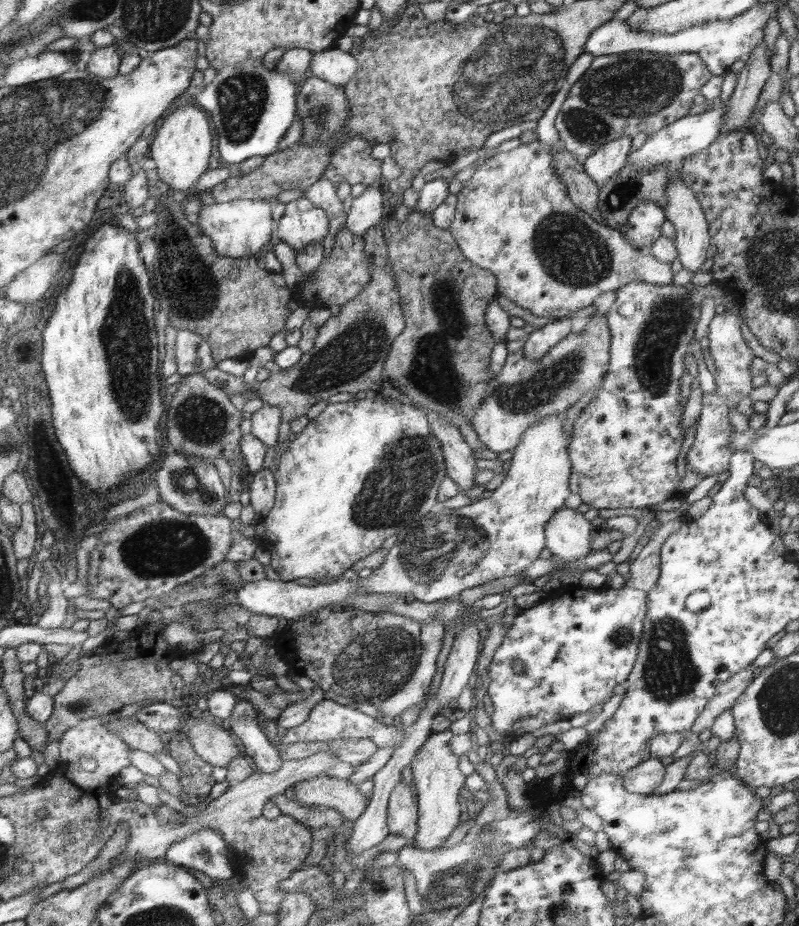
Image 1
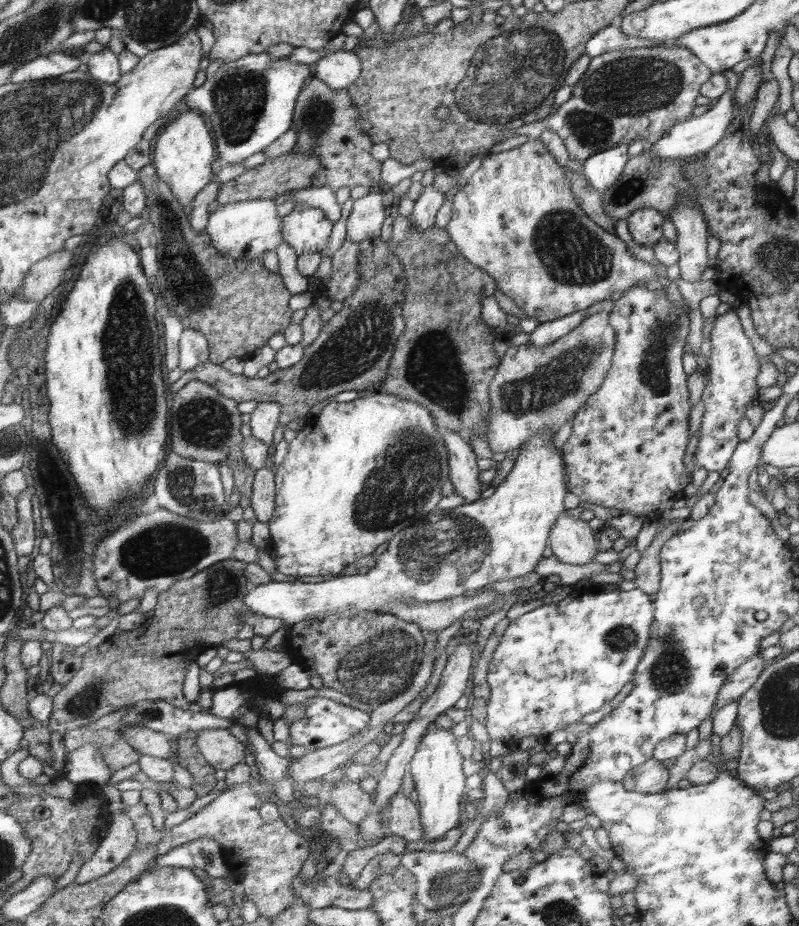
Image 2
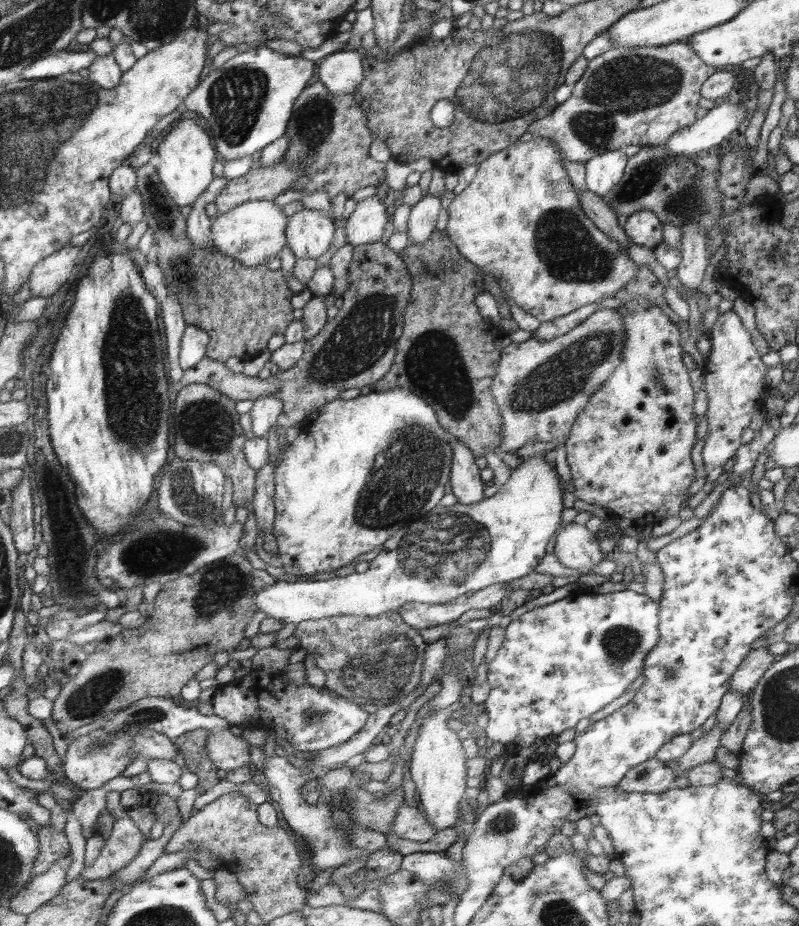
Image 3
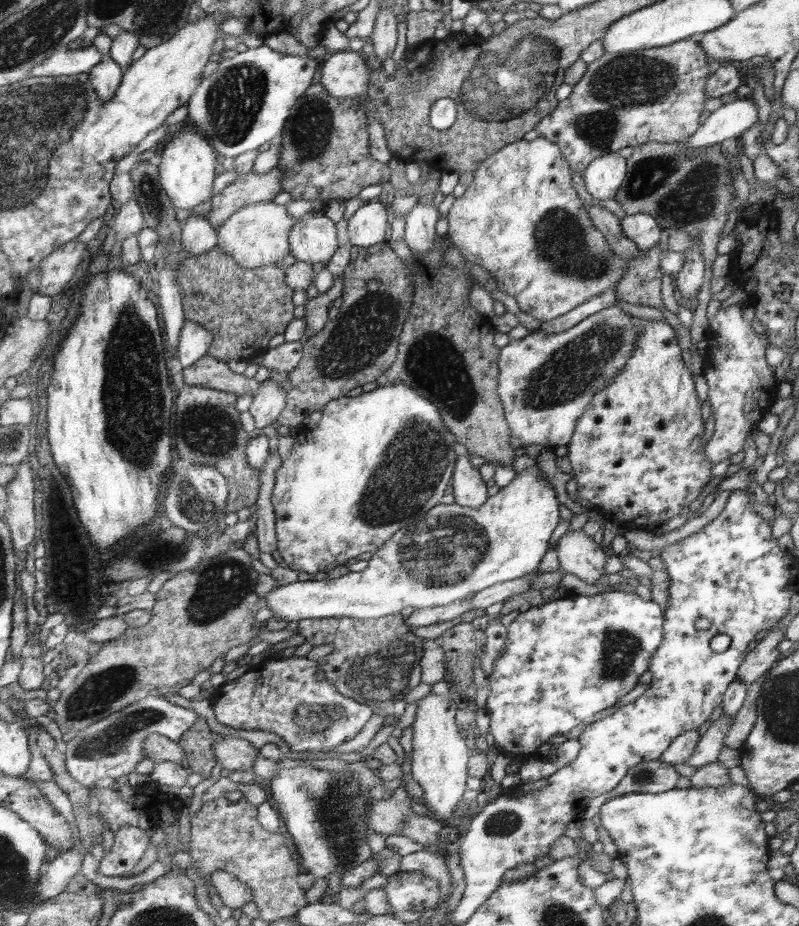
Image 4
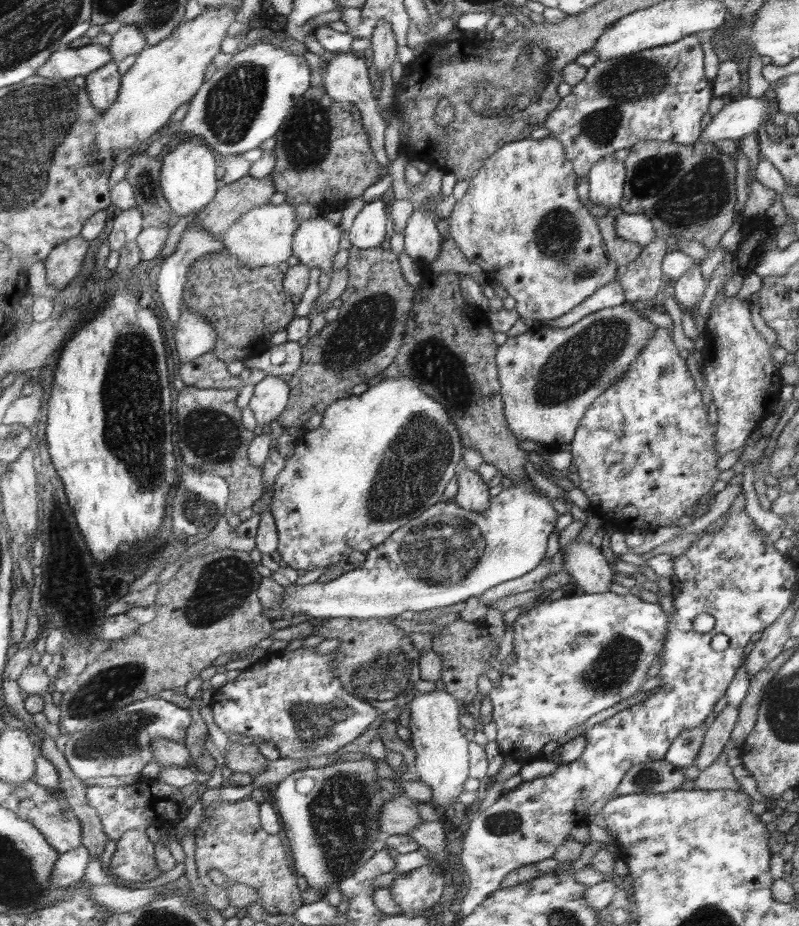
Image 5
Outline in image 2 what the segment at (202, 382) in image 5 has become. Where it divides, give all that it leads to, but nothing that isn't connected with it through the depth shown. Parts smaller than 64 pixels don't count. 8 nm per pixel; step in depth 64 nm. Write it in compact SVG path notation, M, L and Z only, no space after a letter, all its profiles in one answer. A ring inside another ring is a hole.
M380 237L364 240L360 243L362 280L358 288L353 292L352 296L343 301L340 311L335 313L332 318L324 321L320 330L320 335L308 348L305 348L304 355L300 362L294 364L287 369L278 369L278 371L270 373L265 378L248 378L247 376L230 373L224 369L221 364L213 363L208 360L204 364L198 365L196 368L186 371L176 382L171 384L170 389L170 408L172 408L172 398L185 384L191 380L199 380L210 386L216 387L218 391L226 395L228 398L234 399L237 403L248 400L256 402L277 402L282 406L282 422L286 416L288 420L296 420L302 416L308 415L308 410L314 404L320 404L322 400L329 398L334 400L334 396L344 390L367 390L369 392L377 392L382 386L386 375L394 346L398 339L405 333L404 304L406 278L405 271L402 270L401 260L393 254L388 242L383 242Z

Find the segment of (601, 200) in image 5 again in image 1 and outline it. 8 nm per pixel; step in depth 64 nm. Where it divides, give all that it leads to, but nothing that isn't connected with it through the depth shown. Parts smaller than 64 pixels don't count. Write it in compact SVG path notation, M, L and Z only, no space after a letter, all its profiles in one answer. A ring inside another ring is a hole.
M623 136L599 146L582 162L586 174L593 178L600 188L606 186L627 164L630 148L630 136Z

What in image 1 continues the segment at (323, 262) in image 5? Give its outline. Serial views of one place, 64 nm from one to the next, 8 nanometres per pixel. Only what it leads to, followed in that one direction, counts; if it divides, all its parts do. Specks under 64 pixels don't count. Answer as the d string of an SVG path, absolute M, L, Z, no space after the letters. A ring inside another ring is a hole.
M296 198L286 204L278 222L277 243L292 246L297 252L314 243L322 243L330 230L328 212L314 207L309 199Z

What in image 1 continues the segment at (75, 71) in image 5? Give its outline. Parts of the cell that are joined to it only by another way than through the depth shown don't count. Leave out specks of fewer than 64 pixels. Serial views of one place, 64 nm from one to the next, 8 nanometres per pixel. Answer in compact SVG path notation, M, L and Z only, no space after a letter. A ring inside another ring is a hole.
M45 51L38 56L27 56L8 67L3 76L4 87L21 87L41 80L56 78L70 68L74 63L68 60L62 52Z

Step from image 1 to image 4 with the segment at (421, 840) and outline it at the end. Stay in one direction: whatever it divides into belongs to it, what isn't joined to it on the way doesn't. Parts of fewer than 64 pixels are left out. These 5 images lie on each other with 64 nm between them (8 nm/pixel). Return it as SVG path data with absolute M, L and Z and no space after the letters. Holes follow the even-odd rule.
M431 694L419 701L416 718L412 724L414 750L412 763L408 765L409 773L424 790L424 797L420 802L427 806L430 817L444 824L442 818L448 818L456 804L463 800L462 794L466 790L468 780L468 744L456 728L456 700L444 698L444 695Z

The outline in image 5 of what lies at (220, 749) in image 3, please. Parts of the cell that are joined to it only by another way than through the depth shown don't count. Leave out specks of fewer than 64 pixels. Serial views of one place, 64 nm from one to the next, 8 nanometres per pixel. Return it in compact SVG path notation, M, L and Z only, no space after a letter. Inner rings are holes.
M229 742L229 749L224 751L224 764L232 772L248 774L252 777L266 769L268 760L259 752L259 748L250 744L243 746L242 742Z

